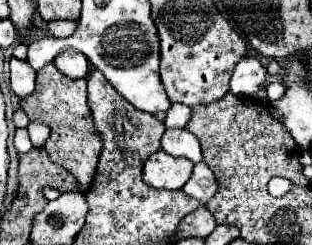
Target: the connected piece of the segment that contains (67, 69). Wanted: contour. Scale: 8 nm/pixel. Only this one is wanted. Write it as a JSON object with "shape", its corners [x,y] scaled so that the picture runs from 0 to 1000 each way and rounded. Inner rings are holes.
{"shape":[[[212,204],[173,237],[179,278],[224,327],[276,327],[288,302],[288,253],[250,204]]]}

